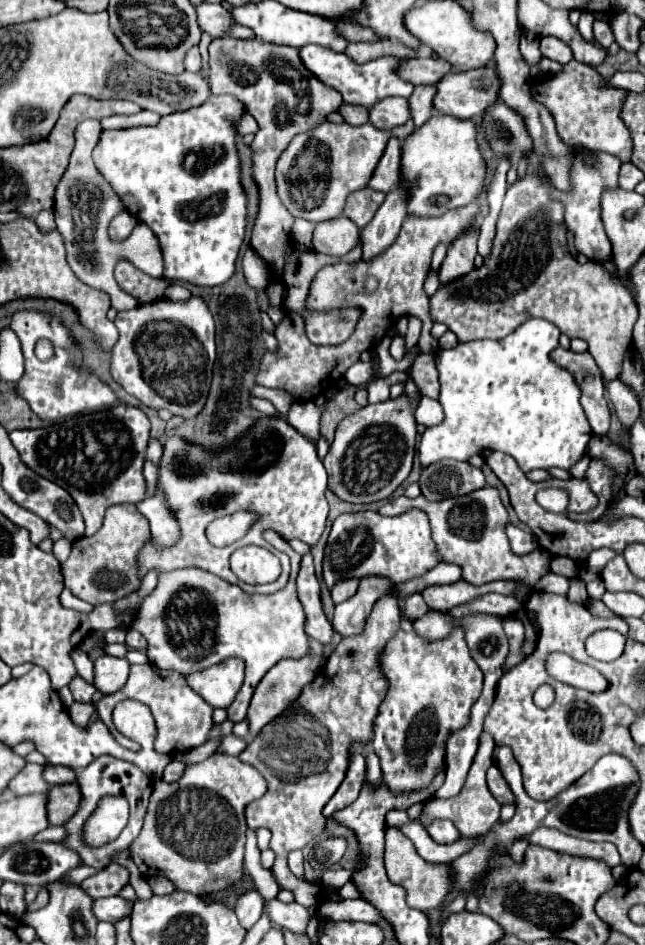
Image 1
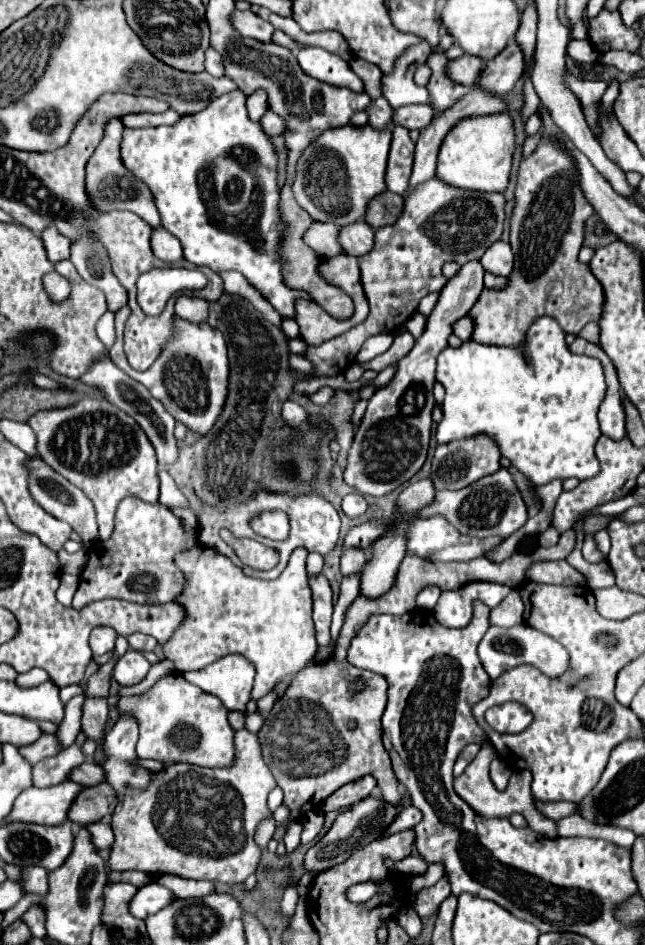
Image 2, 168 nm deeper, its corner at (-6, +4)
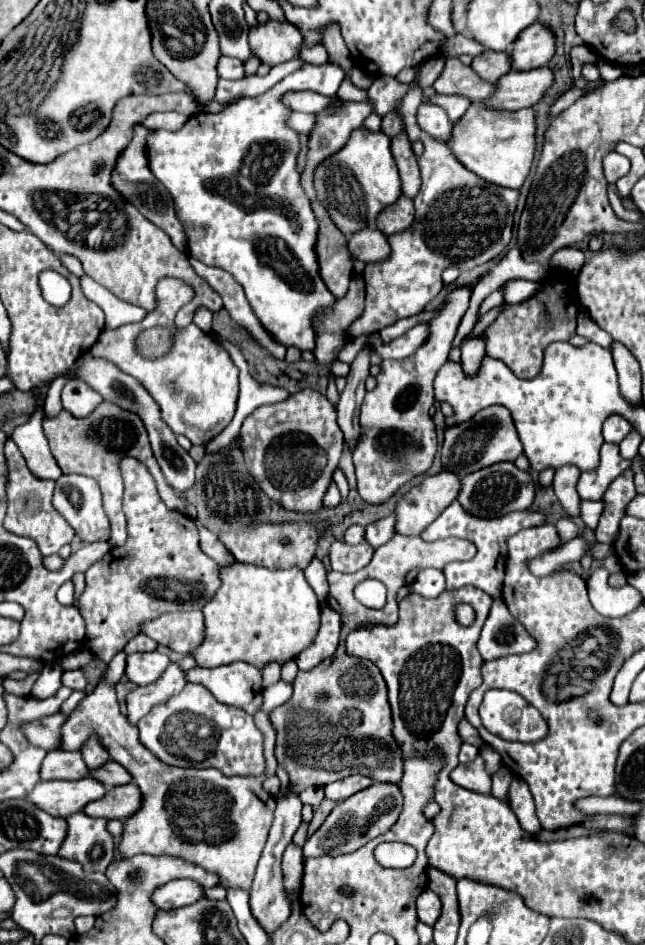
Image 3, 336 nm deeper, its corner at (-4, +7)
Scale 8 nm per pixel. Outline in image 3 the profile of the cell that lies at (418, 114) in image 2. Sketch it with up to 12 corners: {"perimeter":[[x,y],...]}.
{"perimeter":[[423,103],[416,120],[433,139],[449,141],[453,125],[439,105]]}

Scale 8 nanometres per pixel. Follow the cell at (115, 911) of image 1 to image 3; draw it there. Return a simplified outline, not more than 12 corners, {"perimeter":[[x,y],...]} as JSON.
{"perimeter":[[191,879],[171,881],[151,895],[163,911],[193,905],[205,897]]}

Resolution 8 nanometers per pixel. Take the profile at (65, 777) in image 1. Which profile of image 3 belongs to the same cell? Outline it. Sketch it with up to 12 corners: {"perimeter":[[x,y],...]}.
{"perimeter":[[115,761],[91,771],[105,787],[127,785],[133,777]]}

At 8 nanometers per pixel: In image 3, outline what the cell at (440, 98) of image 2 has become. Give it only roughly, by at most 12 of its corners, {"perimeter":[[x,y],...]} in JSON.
{"perimeter":[[451,57],[433,89],[481,101],[495,93],[471,67]]}

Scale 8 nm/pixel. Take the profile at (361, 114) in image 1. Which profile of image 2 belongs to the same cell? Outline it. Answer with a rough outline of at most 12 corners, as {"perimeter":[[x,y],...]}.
{"perimeter":[[385,98],[371,100],[369,124],[389,126],[393,108]]}

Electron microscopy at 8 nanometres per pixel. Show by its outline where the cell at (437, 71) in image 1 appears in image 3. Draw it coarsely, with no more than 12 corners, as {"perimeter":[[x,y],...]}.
{"perimeter":[[485,51],[471,67],[485,81],[513,71],[509,51]]}

